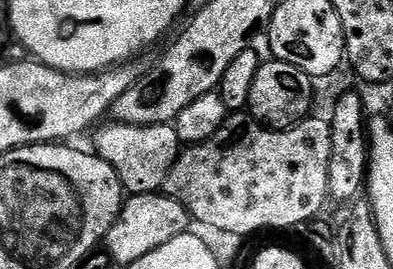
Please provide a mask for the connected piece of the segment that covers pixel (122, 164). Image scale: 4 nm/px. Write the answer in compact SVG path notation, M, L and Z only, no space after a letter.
M112 122L109 126L101 125L92 138L93 144L96 145L94 147L96 157L114 170L121 186L129 195L157 193L163 187L169 168L176 163L182 153L182 144L178 136L167 125L143 125Z

